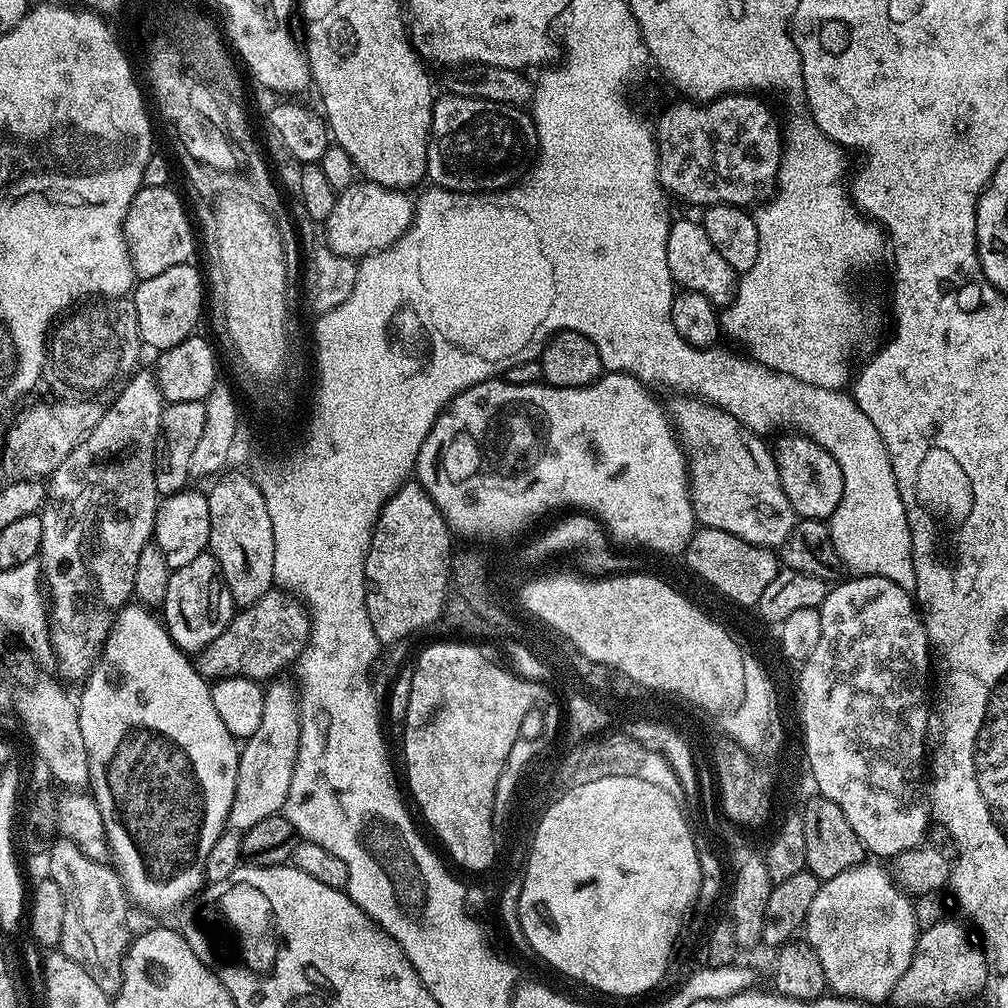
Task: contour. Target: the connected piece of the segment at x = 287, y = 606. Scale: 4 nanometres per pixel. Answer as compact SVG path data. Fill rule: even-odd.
M283 590L267 592L249 608L241 608L232 621L195 657L196 669L209 682L241 676L247 680L268 682L284 667L295 665L308 644L310 621L303 604Z

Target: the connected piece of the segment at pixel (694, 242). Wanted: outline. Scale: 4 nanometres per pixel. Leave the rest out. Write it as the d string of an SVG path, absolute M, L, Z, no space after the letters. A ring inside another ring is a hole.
M692 220L671 221L668 229L668 245L666 246L666 262L670 262L670 274L673 281L681 289L702 294L715 304L717 309L728 307L736 297L738 273L732 269L730 262L714 250L714 242L710 242L710 234L706 234L703 223Z

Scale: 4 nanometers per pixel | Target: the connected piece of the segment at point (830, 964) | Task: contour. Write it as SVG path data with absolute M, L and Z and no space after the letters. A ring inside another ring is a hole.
M871 862L857 864L855 868L821 883L818 898L814 898L808 911L806 939L814 954L818 954L818 959L822 961L828 988L835 995L845 1000L859 1000L865 1005L876 1004L879 1000L887 1001L891 997L894 986L898 986L898 978L906 974L912 955L916 952L918 927L916 928L916 912L912 909L911 902L913 903L897 888L891 875Z

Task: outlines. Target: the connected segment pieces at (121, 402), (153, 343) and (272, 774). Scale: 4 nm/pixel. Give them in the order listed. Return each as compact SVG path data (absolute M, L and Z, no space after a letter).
M137 371L131 377L132 381L120 388L116 401L106 410L102 420L98 422L90 434L81 440L74 450L52 471L52 475L46 480L46 495L44 506L39 513L42 518L42 546L38 561L42 573L42 584L46 589L46 600L50 607L47 609L48 614L48 636L50 642L50 655L56 659L56 668L68 680L83 681L88 673L96 667L100 661L100 655L104 653L104 644L108 641L108 635L112 633L112 625L116 623L117 616L120 615L121 609L128 607L134 596L134 574L138 571L138 556L142 550L153 539L156 531L156 509L158 507L158 493L156 490L156 473L158 471L158 441L160 439L160 419L165 401L160 395L156 386L156 379L151 371Z
M189 262L170 266L154 278L144 279L135 285L132 299L138 314L141 343L145 347L150 346L156 352L172 349L195 333L202 312L202 276L194 265Z
M280 682L269 683L264 688L262 723L252 736L243 741L241 747L234 802L229 816L229 825L241 832L283 809L289 794L293 766L296 765L300 725L294 707L294 688L291 683L276 683Z

